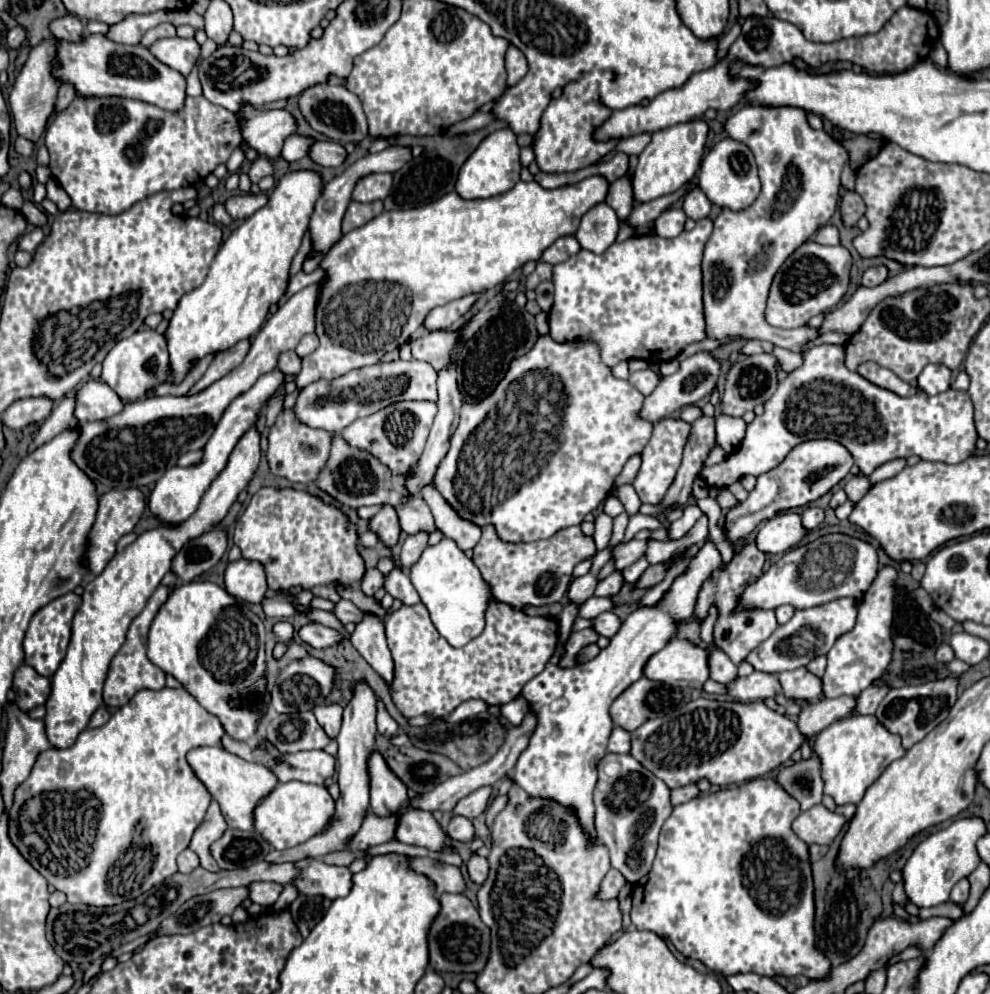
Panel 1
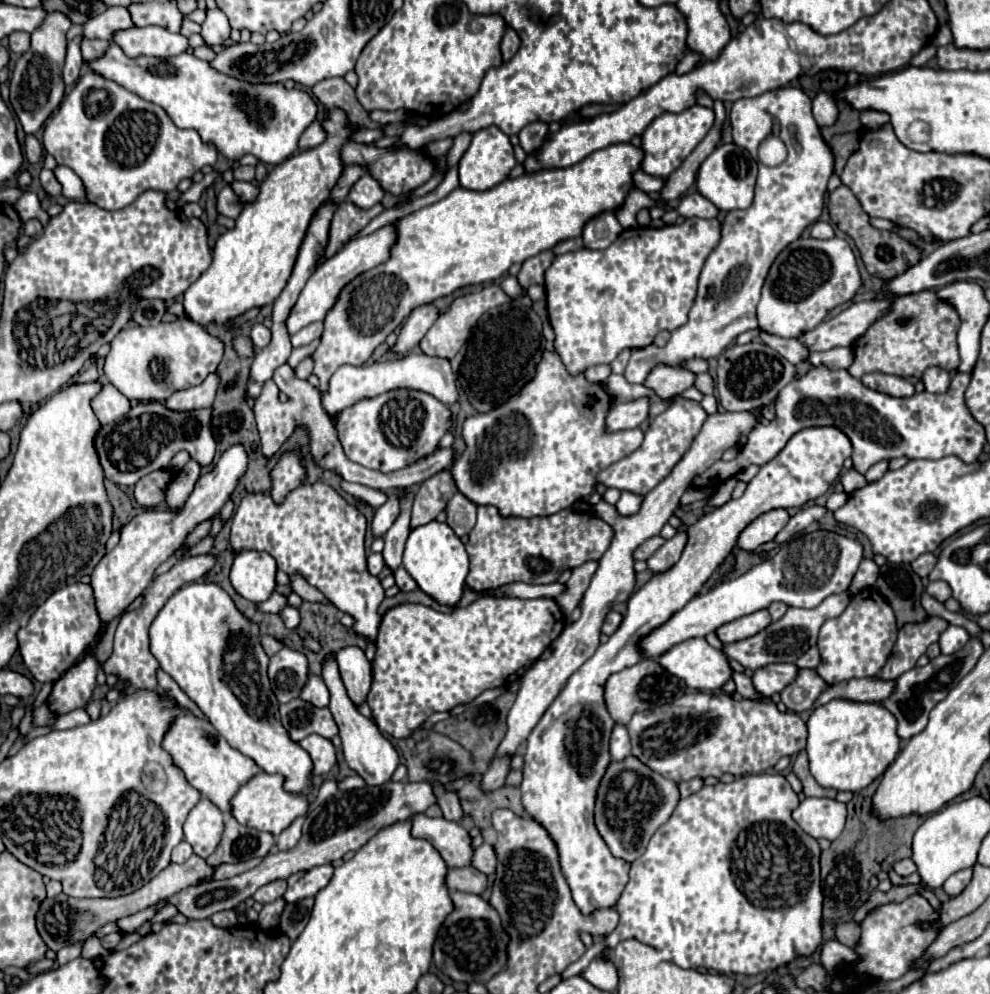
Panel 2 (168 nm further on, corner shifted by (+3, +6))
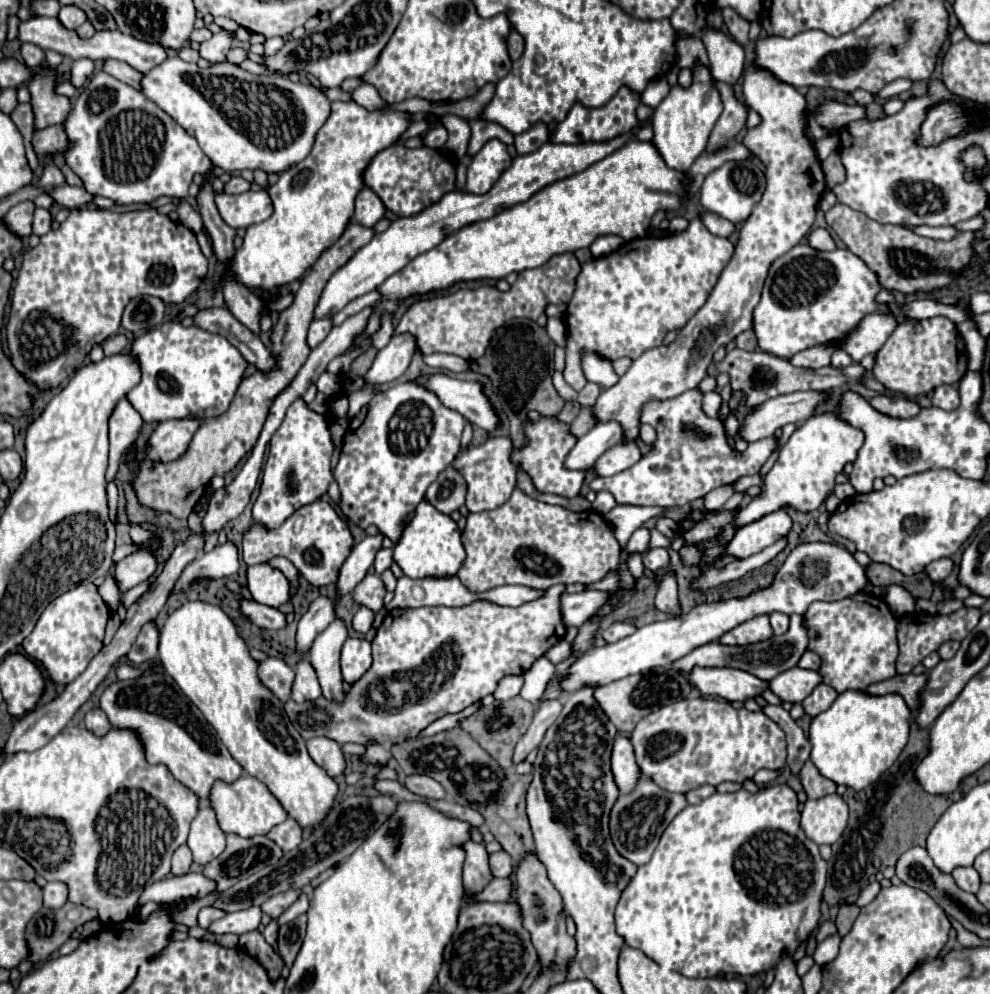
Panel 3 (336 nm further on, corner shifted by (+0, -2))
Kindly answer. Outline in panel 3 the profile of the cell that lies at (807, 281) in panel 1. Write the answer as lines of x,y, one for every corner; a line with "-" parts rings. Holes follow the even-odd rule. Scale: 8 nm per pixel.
797,244
783,256
779,256
767,274
765,288
761,292
761,300
753,310
753,332
757,336
759,348
763,352
771,352
773,356
779,358
793,358
797,352
817,346
817,344
833,344
837,346
843,342
851,332
857,330
861,320
867,314
879,312
883,308
883,314
889,314
887,304
879,304
875,296
879,294
881,286
875,276
875,272
851,250
833,250
833,252
819,252
813,250
811,246

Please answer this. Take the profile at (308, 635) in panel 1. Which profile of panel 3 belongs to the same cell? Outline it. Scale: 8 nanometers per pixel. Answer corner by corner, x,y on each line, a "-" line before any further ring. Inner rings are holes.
241,600
241,614
245,618
249,618
253,624
257,624
259,628
271,628
271,630
279,630
285,626
285,614
281,614
277,608
259,604
255,600

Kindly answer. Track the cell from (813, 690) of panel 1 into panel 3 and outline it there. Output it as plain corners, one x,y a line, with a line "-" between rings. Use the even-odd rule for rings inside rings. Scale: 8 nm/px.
819,684
819,686
803,700
803,708
805,708
805,712
807,712
811,718
815,718
815,716
821,714
823,710
827,710
827,708
835,702
835,698
837,698
837,692
835,692
831,686

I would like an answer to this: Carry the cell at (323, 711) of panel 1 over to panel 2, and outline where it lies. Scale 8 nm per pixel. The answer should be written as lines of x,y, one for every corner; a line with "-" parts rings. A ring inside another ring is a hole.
312,676
308,678
308,684
302,688
302,694
300,694
302,700
314,704
316,708
328,708
328,700
330,700
330,692
324,684
322,678
318,676

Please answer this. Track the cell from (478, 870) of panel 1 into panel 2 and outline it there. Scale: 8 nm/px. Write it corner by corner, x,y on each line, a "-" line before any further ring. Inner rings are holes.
484,842
480,848
474,850
472,866
474,866
476,870
480,870
482,874
492,874
492,872
494,872
494,868
496,868
496,854
494,854
492,844

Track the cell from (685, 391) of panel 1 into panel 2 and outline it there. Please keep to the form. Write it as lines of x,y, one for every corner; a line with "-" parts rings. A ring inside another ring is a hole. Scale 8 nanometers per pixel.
648,396
632,400
632,402
614,404
612,412
608,412
608,432
638,428
640,424
648,420
648,410
650,410

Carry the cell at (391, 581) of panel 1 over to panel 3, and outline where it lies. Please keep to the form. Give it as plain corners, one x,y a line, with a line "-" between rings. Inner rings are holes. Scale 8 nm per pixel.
409,380
377,394
349,422
335,482
341,490
339,508
359,528
375,524
393,542
403,532
403,518
423,500
427,486
461,450
465,418
443,406
435,392

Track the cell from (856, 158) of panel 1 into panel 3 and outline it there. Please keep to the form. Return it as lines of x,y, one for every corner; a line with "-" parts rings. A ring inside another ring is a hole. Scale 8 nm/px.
833,152
821,166
823,166
823,174
825,174
825,184
829,188
835,184
841,184
845,180
845,168
843,168
837,152

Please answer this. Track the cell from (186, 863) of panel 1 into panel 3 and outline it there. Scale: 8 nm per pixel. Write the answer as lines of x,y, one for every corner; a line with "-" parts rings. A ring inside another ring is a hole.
187,844
179,846
179,848
175,850
175,854
173,854
171,874
175,874
175,876
183,876
183,874
187,874
191,862
193,862
193,860
191,860
191,850
189,850
189,846
187,846

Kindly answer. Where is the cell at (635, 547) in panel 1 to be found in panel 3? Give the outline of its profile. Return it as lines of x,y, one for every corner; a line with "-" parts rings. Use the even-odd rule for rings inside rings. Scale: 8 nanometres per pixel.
655,548
655,550
649,550
645,556
643,556
643,564
647,570
661,570
661,568
667,568
669,566
669,552
667,548

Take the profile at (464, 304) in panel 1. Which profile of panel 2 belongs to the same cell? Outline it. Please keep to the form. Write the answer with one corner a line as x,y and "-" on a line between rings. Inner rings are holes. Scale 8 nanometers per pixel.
432,304
416,308
408,316
408,320
404,322
402,332
398,336
398,342
394,346
394,352
406,354
410,348
414,348
422,340
422,336
428,332
428,328
436,322
438,316
440,316
440,310
436,306
432,306

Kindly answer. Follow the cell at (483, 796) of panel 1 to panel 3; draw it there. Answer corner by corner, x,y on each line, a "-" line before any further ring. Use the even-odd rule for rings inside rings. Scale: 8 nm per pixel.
553,698
553,700
543,700
541,706
537,708
525,736
519,740
517,748
515,748
515,756
513,756
513,762
519,764
527,758
527,754
541,744
547,728
557,720
557,716
561,714
563,710
563,702
559,698

